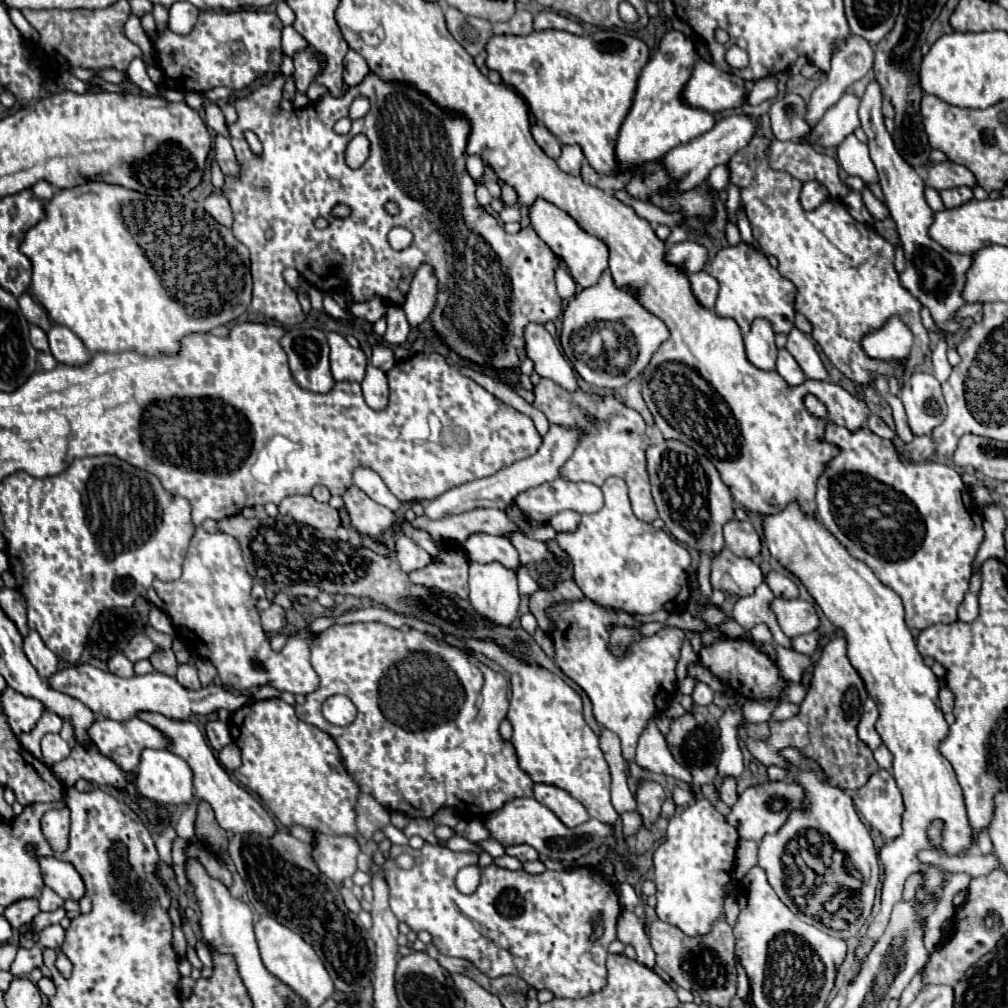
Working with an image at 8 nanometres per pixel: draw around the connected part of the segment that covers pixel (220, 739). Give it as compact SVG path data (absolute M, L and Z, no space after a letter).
M212 720L206 724L206 736L208 736L208 742L214 750L224 748L232 740L232 736L228 734L228 724L224 724L220 720Z

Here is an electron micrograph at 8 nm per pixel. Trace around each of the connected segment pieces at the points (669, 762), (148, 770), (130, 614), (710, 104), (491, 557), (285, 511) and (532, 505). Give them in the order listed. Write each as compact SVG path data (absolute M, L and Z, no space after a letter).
M656 718L648 720L648 730L644 730L644 734L640 736L636 762L638 762L638 766L642 766L650 772L662 772L662 774L674 776L678 780L686 780L686 782L692 780L688 770L684 770L672 758L668 744L666 744L666 738L662 736L662 732L656 726Z
M142 750L140 754L140 764L134 770L136 778L134 784L138 788L138 792L158 804L184 804L190 802L194 798L192 792L192 770L190 766L178 758L176 754L168 752L168 750Z
M138 598L130 608L104 610L90 628L86 648L90 656L98 662L106 662L112 654L122 652L132 636L144 634L148 622L150 602Z
M696 60L692 78L684 86L684 102L708 112L720 112L744 104L744 80L716 68L706 60Z
M484 532L470 534L468 540L462 544L462 548L472 562L480 562L480 564L498 560L506 568L516 568L520 562L516 548L506 538Z
M288 496L280 502L278 510L282 516L290 516L318 530L336 530L340 526L338 510L330 504L316 502L312 496Z
M556 478L552 484L542 484L522 492L518 504L534 520L548 522L552 514L560 510L574 510L578 514L596 512L604 506L602 490L594 484L574 484L564 478Z

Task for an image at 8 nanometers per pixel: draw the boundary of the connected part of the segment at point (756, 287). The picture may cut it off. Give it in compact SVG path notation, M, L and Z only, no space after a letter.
M740 242L738 246L728 246L728 248L720 250L716 254L716 258L708 264L706 270L720 284L718 300L716 300L716 306L714 306L716 314L734 318L738 322L742 334L746 334L750 330L752 320L758 318L758 316L768 318L772 322L776 334L778 332L788 334L792 330L794 314L796 314L796 310L794 310L796 288L790 280L780 276L780 272L768 264L764 254L756 252L748 244Z

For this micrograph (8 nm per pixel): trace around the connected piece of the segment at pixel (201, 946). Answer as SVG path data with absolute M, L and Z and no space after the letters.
M198 938L198 942L196 942L196 954L198 954L198 958L202 960L202 964L204 964L204 966L212 968L210 948L208 948L208 942L204 942L204 938Z

